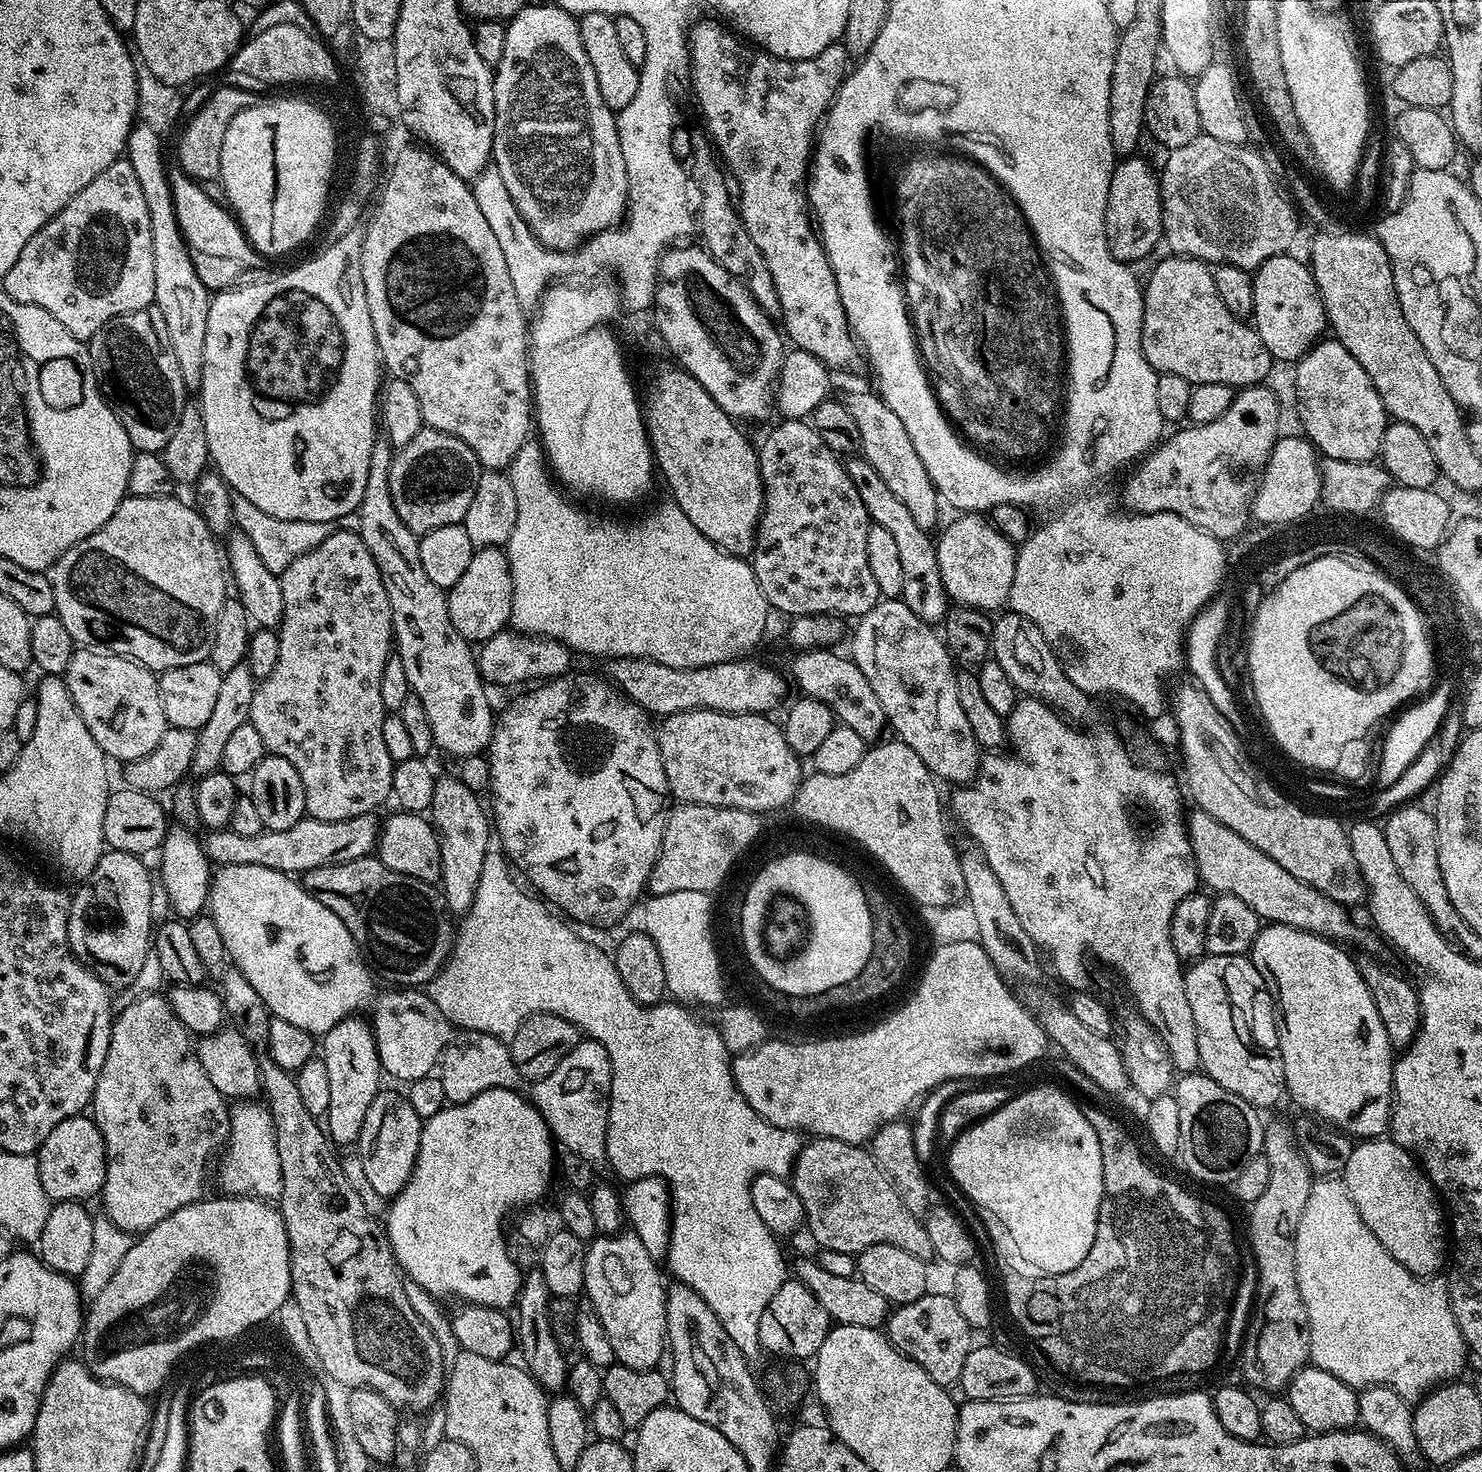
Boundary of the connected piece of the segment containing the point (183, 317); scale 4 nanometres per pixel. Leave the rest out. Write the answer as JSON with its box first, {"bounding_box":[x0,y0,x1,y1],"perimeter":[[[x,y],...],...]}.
{"bounding_box":[126,122,210,389],"perimeter":[[[143,122],[132,125],[126,145],[126,159],[134,166],[138,186],[146,197],[146,210],[150,214],[150,246],[154,250],[154,307],[162,310],[166,318],[166,331],[170,334],[170,346],[174,346],[174,358],[178,358],[178,370],[182,370],[185,389],[199,389],[202,382],[202,358],[206,358],[206,318],[210,293],[194,271],[193,251],[188,247],[178,226],[178,214],[174,210],[174,198],[168,181],[169,165],[164,165],[164,152],[160,149],[157,130]]]}

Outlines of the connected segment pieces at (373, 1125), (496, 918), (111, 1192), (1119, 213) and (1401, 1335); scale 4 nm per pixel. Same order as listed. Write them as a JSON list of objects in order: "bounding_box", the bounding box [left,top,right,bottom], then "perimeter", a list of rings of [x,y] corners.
[{"bounding_box":[358,1090,422,1198],"perimeter":[[[381,1090],[374,1102],[370,1102],[370,1110],[366,1110],[366,1122],[362,1122],[362,1134],[358,1141],[358,1155],[362,1166],[366,1166],[366,1178],[370,1186],[378,1190],[386,1198],[399,1194],[410,1182],[410,1174],[418,1158],[420,1145],[420,1129],[422,1121],[414,1114],[414,1106],[410,1106],[407,1095]]]},{"bounding_box":[426,850,802,1362],"perimeter":[[[489,850],[486,854],[486,862],[482,862],[482,875],[478,877],[478,890],[474,894],[474,902],[468,907],[468,911],[463,913],[461,922],[458,924],[458,935],[454,940],[454,947],[443,968],[437,972],[436,977],[428,981],[426,985],[426,995],[432,999],[434,1006],[442,1010],[442,1014],[457,1029],[470,1029],[474,1031],[484,1031],[486,1034],[493,1035],[505,1042],[511,1041],[512,1035],[522,1026],[522,1022],[530,1014],[545,1012],[546,1014],[558,1014],[558,1018],[566,1018],[587,1039],[597,1040],[606,1048],[610,1056],[610,1066],[612,1067],[612,1085],[610,1086],[609,1098],[609,1128],[606,1130],[606,1156],[607,1167],[624,1179],[624,1182],[646,1178],[647,1176],[660,1176],[671,1187],[672,1197],[672,1234],[668,1255],[666,1257],[667,1271],[673,1272],[675,1279],[691,1290],[697,1291],[705,1299],[714,1314],[718,1314],[718,1322],[726,1326],[726,1334],[734,1338],[734,1346],[742,1350],[742,1354],[750,1362],[756,1362],[762,1356],[758,1330],[762,1322],[762,1314],[766,1306],[770,1306],[770,1298],[778,1294],[778,1286],[782,1286],[786,1277],[789,1275],[790,1268],[784,1265],[784,1256],[780,1253],[781,1241],[773,1236],[772,1231],[758,1218],[758,1210],[754,1210],[754,1202],[750,1198],[752,1189],[752,1179],[762,1174],[774,1174],[785,1178],[791,1177],[792,1168],[796,1165],[796,1155],[800,1153],[802,1147],[801,1133],[791,1128],[779,1128],[773,1124],[768,1124],[746,1102],[738,1090],[738,1086],[732,1077],[732,1060],[729,1050],[720,1035],[719,1027],[708,1024],[699,1024],[686,1009],[680,1004],[668,1004],[661,1002],[654,1005],[642,1005],[632,996],[630,990],[626,988],[622,977],[616,969],[614,959],[608,956],[596,944],[591,944],[588,940],[583,940],[577,929],[573,927],[567,919],[561,918],[543,899],[535,895],[527,896],[522,889],[516,885],[517,877],[510,867],[509,861],[505,859],[499,851]]]},{"bounding_box":[90,994,232,1234],"perimeter":[[[140,994],[135,998],[137,1000],[133,1004],[126,1005],[121,1012],[119,1009],[118,1015],[112,1021],[110,1046],[106,1050],[106,1062],[102,1062],[102,1070],[98,1074],[98,1082],[94,1086],[90,1115],[102,1134],[106,1146],[106,1158],[108,1159],[106,1178],[102,1189],[102,1197],[104,1196],[103,1215],[109,1216],[114,1222],[114,1226],[118,1226],[124,1232],[143,1234],[148,1229],[158,1226],[158,1222],[162,1222],[170,1214],[174,1214],[174,1210],[182,1210],[182,1206],[192,1204],[205,1195],[204,1183],[208,1180],[208,1163],[212,1159],[215,1161],[227,1145],[232,1121],[229,1101],[221,1092],[214,1090],[214,1082],[210,1082],[210,1078],[206,1078],[206,1070],[202,1070],[202,1062],[196,1053],[193,1033],[189,1032],[185,1024],[176,1017],[167,995]]]},{"bounding_box":[1104,154,1164,262],"perimeter":[[[1137,154],[1135,156],[1129,156],[1121,159],[1117,163],[1115,170],[1112,171],[1112,181],[1110,182],[1110,190],[1108,191],[1108,204],[1104,208],[1104,221],[1106,222],[1106,238],[1108,239],[1108,246],[1112,251],[1112,257],[1116,260],[1122,260],[1125,262],[1133,262],[1132,260],[1140,260],[1143,256],[1148,256],[1156,248],[1156,243],[1161,243],[1164,234],[1164,205],[1160,199],[1160,178],[1157,169],[1151,168],[1146,161],[1143,160],[1143,155]]]},{"bounding_box":[1296,1178,1466,1398],"perimeter":[[[1320,1178],[1313,1183],[1310,1190],[1310,1199],[1306,1202],[1306,1210],[1302,1210],[1302,1222],[1298,1222],[1298,1234],[1296,1235],[1296,1277],[1298,1278],[1298,1290],[1302,1294],[1302,1302],[1306,1306],[1306,1314],[1309,1318],[1309,1350],[1311,1363],[1317,1368],[1334,1374],[1334,1378],[1348,1384],[1354,1390],[1383,1386],[1393,1388],[1399,1396],[1405,1398],[1419,1398],[1432,1391],[1433,1388],[1457,1379],[1456,1376],[1464,1368],[1464,1356],[1466,1357],[1466,1345],[1458,1322],[1452,1313],[1452,1303],[1448,1297],[1448,1285],[1440,1278],[1421,1278],[1413,1276],[1410,1270],[1406,1270],[1396,1259],[1370,1234],[1370,1226],[1362,1222],[1358,1210],[1348,1193],[1348,1187],[1340,1178]]]}]

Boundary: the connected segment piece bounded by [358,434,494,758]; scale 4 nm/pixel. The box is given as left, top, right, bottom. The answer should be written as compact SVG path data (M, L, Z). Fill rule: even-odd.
M377 435L374 450L370 450L370 474L366 474L366 490L362 490L362 502L358 509L362 520L359 534L362 542L366 542L366 550L370 550L370 558L374 558L374 566L378 566L378 574L382 574L382 586L386 586L386 598L390 598L394 652L402 658L406 682L410 682L412 687L411 695L422 702L426 718L430 718L436 748L448 756L456 756L455 758L478 756L492 740L494 711L488 705L489 689L476 665L473 645L462 638L462 634L454 630L454 622L450 622L445 589L434 586L434 582L430 582L430 577L426 575L426 569L422 567L422 557L418 554L420 536L412 532L410 526L406 526L406 522L398 518L398 510L394 510L394 498L390 498L390 466L393 455L394 449L387 436Z

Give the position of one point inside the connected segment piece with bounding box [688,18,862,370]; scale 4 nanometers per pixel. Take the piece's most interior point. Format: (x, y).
(763, 113)

